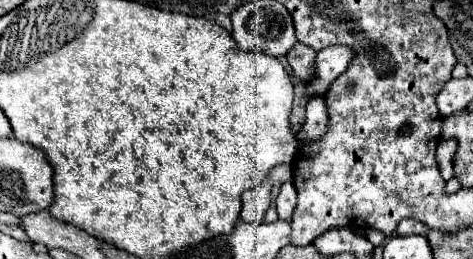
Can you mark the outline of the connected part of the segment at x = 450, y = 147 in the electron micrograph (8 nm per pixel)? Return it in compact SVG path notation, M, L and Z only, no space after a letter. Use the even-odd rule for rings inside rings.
M440 141L438 151L436 151L436 157L438 157L438 163L440 163L440 173L446 181L454 177L454 171L452 171L452 153L454 151L456 151L454 141Z

